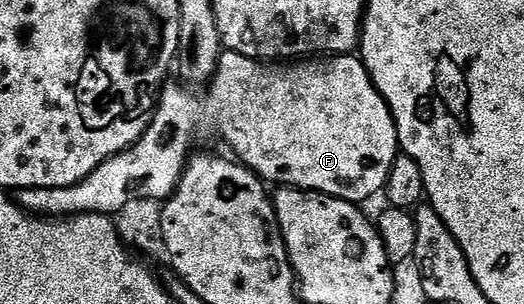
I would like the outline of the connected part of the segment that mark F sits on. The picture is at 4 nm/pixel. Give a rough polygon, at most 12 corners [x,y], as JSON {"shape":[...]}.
{"shape":[[221,53],[201,100],[167,83],[131,148],[41,218],[174,195],[218,135],[274,186],[356,205],[400,155],[357,55]]}

